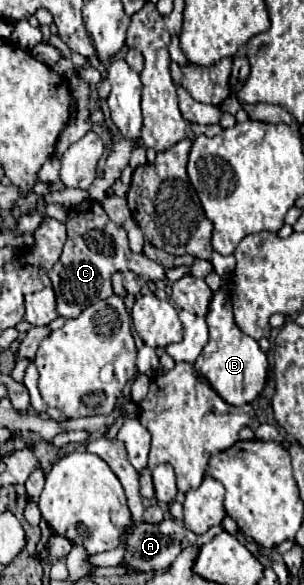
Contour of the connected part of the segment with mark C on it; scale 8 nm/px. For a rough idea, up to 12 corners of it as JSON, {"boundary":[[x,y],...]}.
{"boundary":[[98,201],[68,213],[68,239],[50,271],[58,315],[78,317],[112,295],[112,273],[150,263]]}

